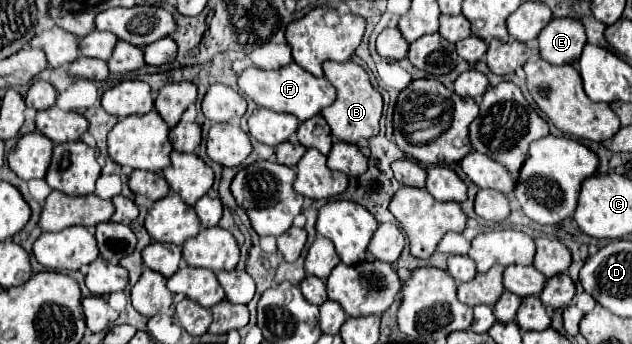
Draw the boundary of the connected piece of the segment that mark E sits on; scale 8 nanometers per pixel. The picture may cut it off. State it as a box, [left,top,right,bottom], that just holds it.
[538,18,586,64]

